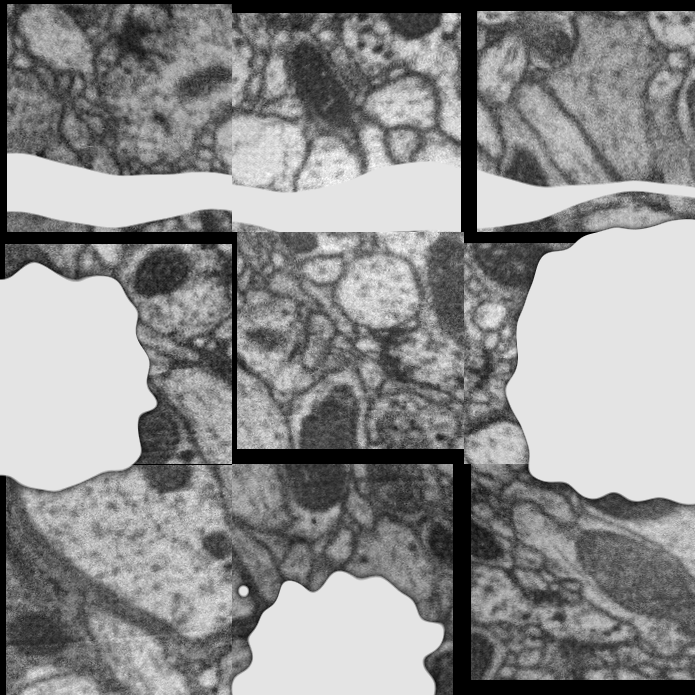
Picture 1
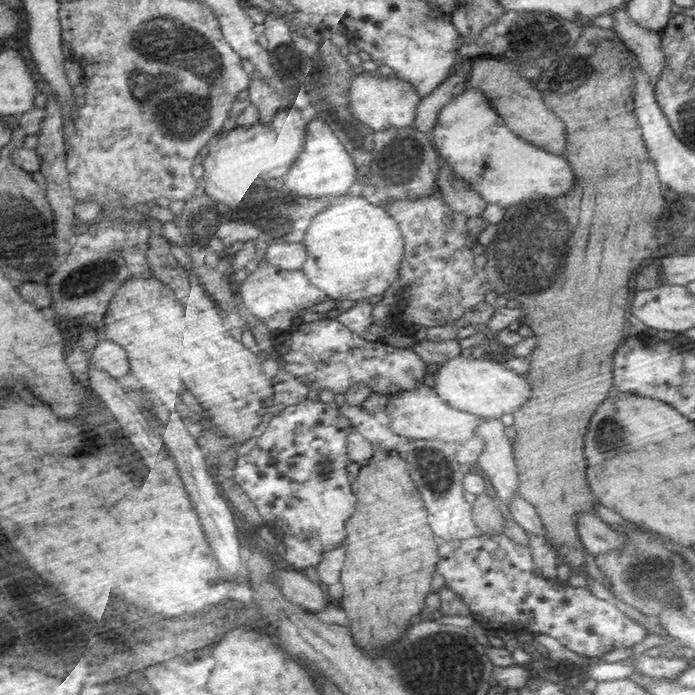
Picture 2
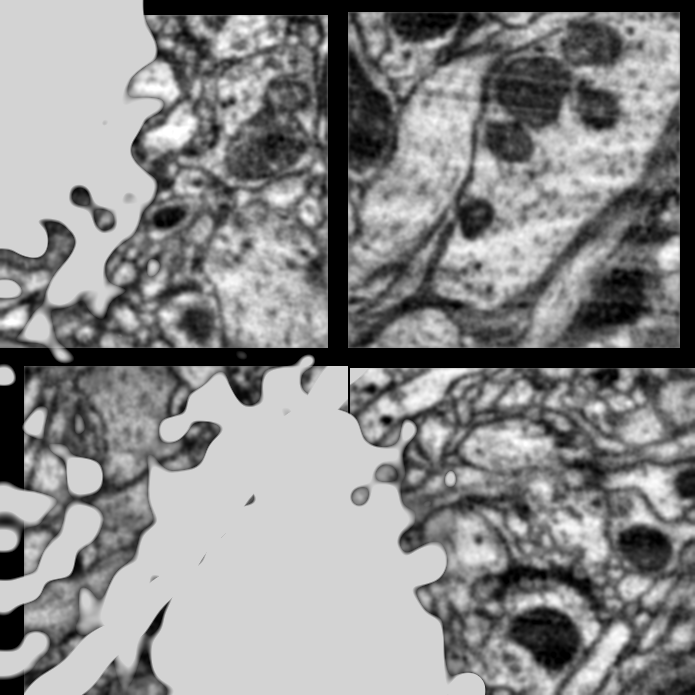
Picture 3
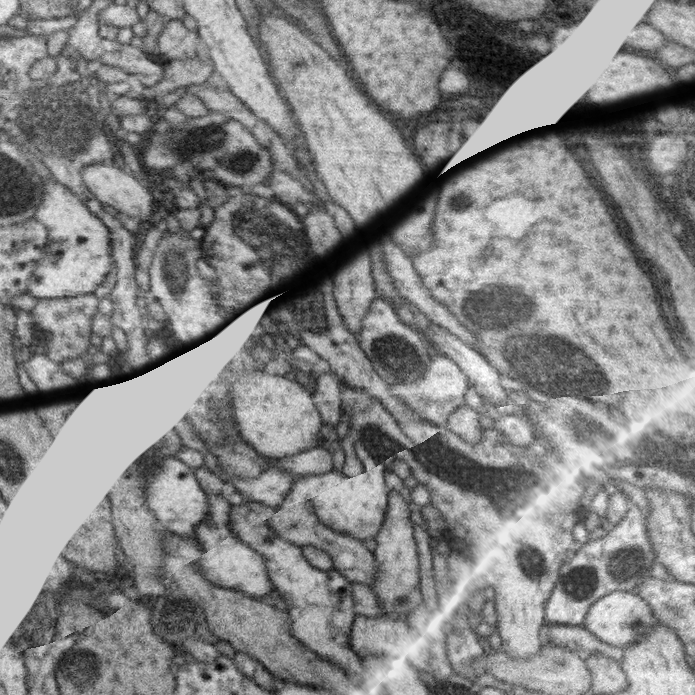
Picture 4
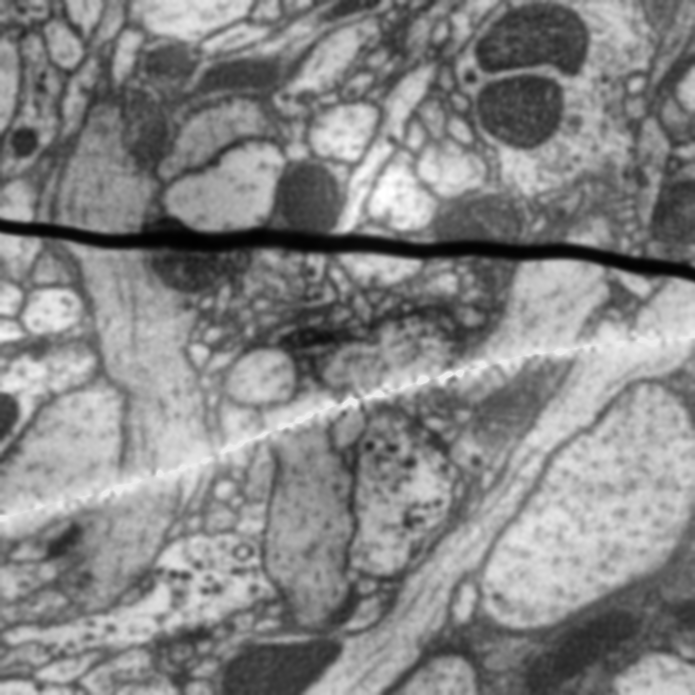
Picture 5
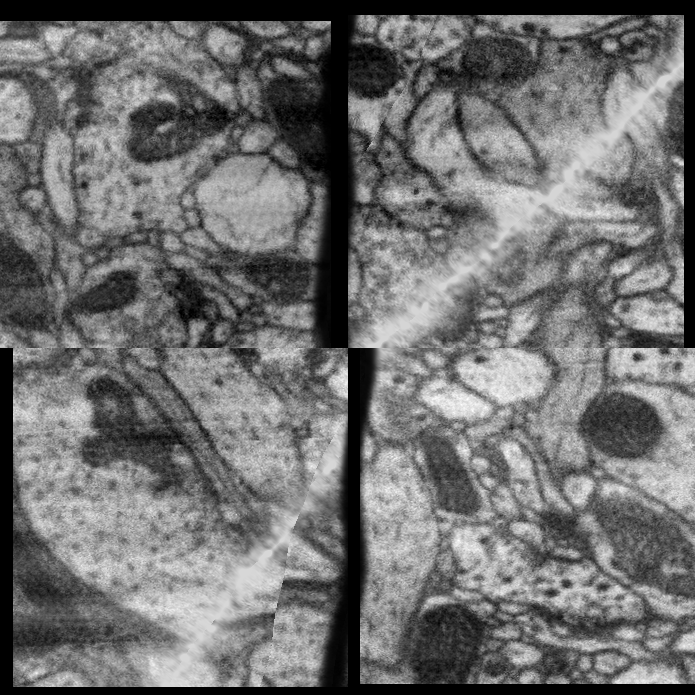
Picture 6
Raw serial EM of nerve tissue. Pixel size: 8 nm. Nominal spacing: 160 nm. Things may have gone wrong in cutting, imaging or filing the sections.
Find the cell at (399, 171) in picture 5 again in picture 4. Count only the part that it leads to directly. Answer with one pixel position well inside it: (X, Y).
(352, 494)

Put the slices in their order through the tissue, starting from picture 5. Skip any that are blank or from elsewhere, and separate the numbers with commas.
5, 2, 6, 1, 3, 4

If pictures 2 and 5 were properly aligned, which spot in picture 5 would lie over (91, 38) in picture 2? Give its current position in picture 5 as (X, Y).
(607, 33)

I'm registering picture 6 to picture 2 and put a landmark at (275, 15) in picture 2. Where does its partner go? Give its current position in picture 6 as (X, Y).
(267, 47)

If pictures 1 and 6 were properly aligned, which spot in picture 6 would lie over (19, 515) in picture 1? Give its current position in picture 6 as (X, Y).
(25, 513)

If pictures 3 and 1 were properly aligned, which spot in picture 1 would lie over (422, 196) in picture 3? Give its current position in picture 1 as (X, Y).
(261, 515)

